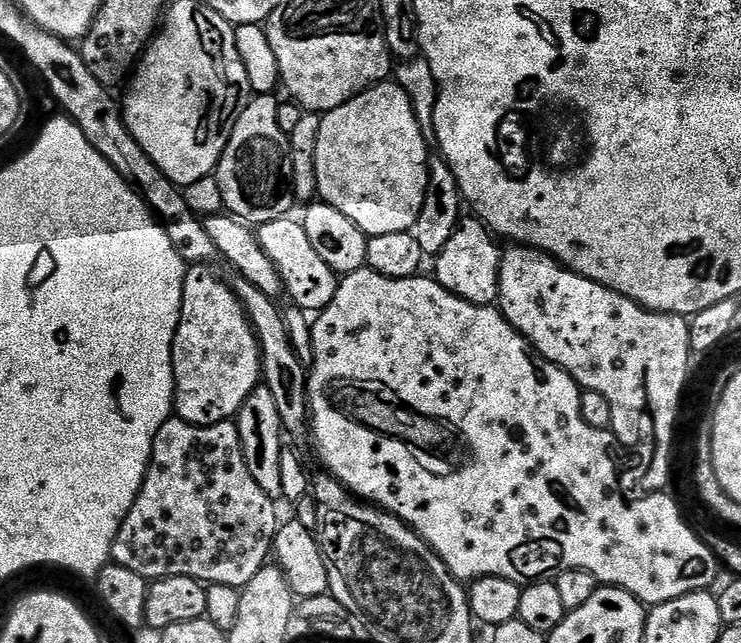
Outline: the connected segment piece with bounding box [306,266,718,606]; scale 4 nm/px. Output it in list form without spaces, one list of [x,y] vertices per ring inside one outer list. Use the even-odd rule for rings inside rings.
[[[365,266],[359,268],[356,272],[347,273],[337,283],[336,293],[330,302],[330,306],[326,306],[323,312],[315,317],[314,323],[311,325],[312,330],[312,363],[310,371],[307,373],[308,378],[308,394],[306,403],[310,413],[310,432],[312,428],[312,444],[316,447],[316,456],[324,463],[323,471],[327,475],[332,476],[340,484],[348,489],[353,497],[359,498],[361,501],[367,502],[375,507],[383,508],[390,515],[398,517],[404,521],[408,527],[412,528],[417,534],[424,539],[425,542],[432,547],[438,554],[438,558],[442,558],[442,562],[450,570],[450,574],[455,576],[461,582],[471,582],[480,580],[483,576],[497,576],[498,578],[506,578],[510,582],[521,586],[527,585],[529,582],[537,580],[548,580],[557,574],[566,570],[574,570],[581,568],[590,574],[594,574],[594,578],[601,585],[611,586],[613,588],[621,588],[626,590],[634,599],[640,601],[645,606],[655,606],[665,604],[674,598],[682,598],[691,592],[703,592],[711,589],[712,583],[716,580],[716,568],[718,569],[718,561],[716,555],[713,554],[711,547],[707,543],[696,537],[696,532],[690,525],[684,521],[684,516],[680,513],[680,508],[671,500],[670,497],[664,496],[668,494],[644,494],[641,500],[632,500],[628,504],[626,497],[620,493],[620,480],[616,477],[616,464],[612,461],[612,456],[608,453],[608,444],[606,433],[602,430],[594,430],[590,426],[586,426],[586,422],[582,418],[582,406],[580,405],[580,393],[582,391],[579,384],[574,382],[574,378],[570,378],[570,374],[566,374],[566,370],[562,370],[556,364],[552,364],[549,360],[537,359],[533,355],[532,345],[528,343],[526,337],[518,330],[514,330],[514,326],[506,317],[499,307],[496,306],[478,306],[466,302],[462,298],[458,298],[454,294],[450,294],[450,290],[446,290],[436,281],[435,278],[424,277],[424,274],[417,274],[410,278],[402,278],[401,280],[391,280],[382,274],[373,272],[371,268]]]

